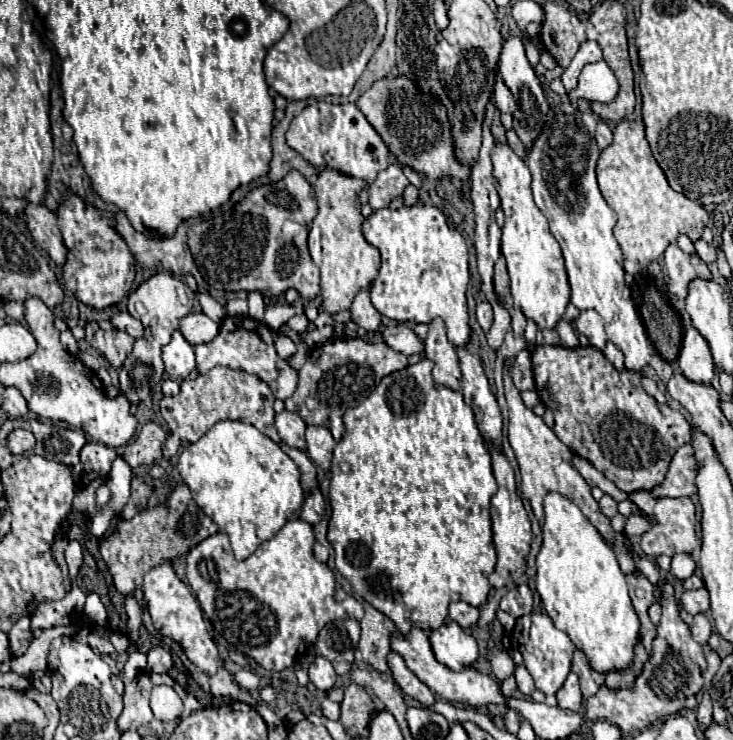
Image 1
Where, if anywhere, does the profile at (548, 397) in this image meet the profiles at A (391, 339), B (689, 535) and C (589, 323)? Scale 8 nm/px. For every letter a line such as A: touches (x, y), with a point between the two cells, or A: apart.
A: apart
B: touches (639, 490)
C: touches (596, 347)

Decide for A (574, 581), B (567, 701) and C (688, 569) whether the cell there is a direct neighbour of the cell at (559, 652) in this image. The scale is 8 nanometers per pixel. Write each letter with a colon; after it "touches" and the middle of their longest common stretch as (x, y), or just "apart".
A: touches (560, 629)
B: touches (563, 682)
C: apart

